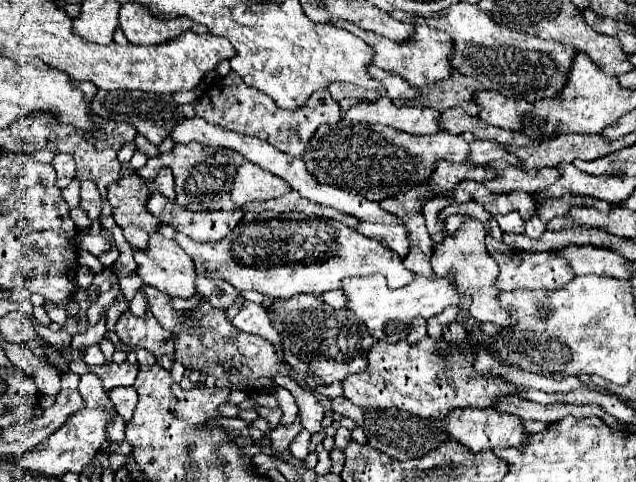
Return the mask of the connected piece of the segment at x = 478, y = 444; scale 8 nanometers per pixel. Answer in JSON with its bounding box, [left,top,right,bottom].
[444,408,528,452]

